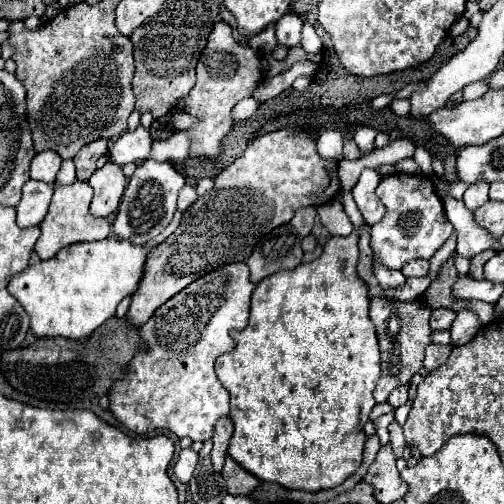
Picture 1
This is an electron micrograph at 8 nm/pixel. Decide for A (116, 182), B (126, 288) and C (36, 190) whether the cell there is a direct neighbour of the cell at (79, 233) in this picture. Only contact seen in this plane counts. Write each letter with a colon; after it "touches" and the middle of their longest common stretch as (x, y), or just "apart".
A: touches (90, 202)
B: touches (76, 243)
C: touches (49, 205)

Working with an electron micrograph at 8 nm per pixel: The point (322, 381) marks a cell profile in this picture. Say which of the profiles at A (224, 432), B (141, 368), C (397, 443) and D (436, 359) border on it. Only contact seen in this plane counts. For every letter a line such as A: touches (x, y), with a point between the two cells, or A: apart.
A: touches (231, 434)
B: touches (231, 351)
C: apart
D: apart

